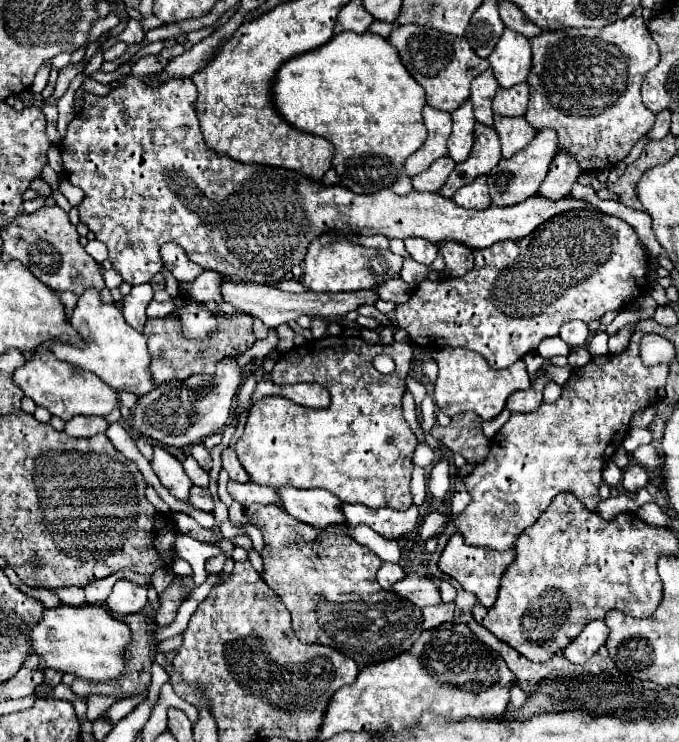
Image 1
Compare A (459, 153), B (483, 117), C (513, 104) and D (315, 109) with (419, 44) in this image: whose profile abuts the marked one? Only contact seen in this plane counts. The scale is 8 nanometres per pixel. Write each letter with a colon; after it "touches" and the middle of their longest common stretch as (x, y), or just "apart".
A: touches (459, 106)
B: touches (473, 79)
C: apart
D: touches (407, 69)

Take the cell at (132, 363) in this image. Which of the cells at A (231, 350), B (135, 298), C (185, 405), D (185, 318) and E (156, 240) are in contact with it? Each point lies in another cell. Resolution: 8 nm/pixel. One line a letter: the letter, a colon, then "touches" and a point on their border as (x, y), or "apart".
A: touches (150, 358)
B: touches (129, 324)
C: touches (149, 391)
D: apart
E: apart

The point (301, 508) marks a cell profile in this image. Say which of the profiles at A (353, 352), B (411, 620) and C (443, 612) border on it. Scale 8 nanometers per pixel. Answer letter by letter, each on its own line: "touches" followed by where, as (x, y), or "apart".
A: touches (314, 488)
B: touches (310, 524)
C: apart

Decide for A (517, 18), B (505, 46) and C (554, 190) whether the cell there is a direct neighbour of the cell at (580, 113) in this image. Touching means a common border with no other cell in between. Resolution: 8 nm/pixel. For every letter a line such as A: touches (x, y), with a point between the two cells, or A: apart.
A: touches (536, 34)
B: touches (531, 60)
C: touches (573, 158)

